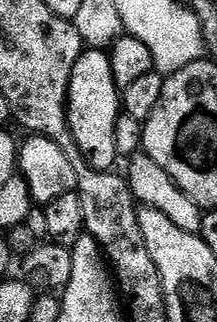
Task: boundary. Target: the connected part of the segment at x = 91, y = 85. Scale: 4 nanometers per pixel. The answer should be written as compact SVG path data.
M102 49L83 50L82 56L76 61L76 69L72 69L72 81L68 89L68 101L66 102L66 120L70 126L70 132L74 138L74 144L80 149L80 153L89 161L95 171L109 172L114 162L120 159L116 149L116 121L120 114L120 89L112 77L112 61L109 54Z

